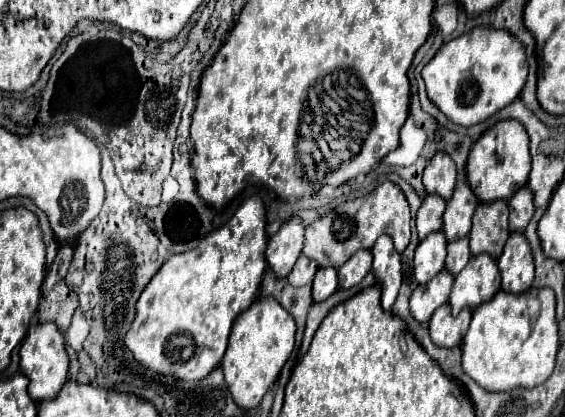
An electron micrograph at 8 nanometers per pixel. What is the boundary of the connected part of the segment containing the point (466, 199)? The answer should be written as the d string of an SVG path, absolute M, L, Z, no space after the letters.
M459 185L453 193L453 197L447 201L447 209L443 215L443 233L447 241L457 241L465 237L471 229L471 217L475 213L475 207L479 205L477 197L469 189L469 185Z

